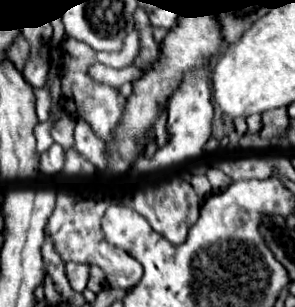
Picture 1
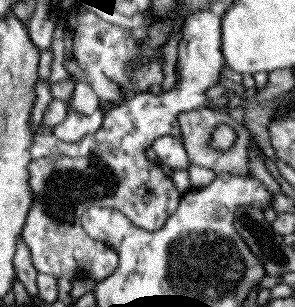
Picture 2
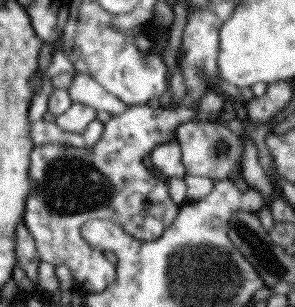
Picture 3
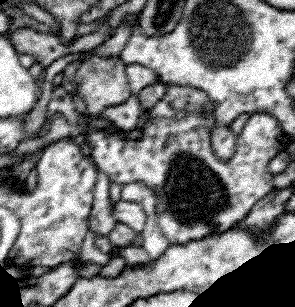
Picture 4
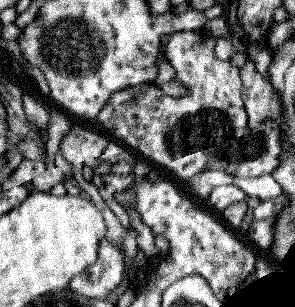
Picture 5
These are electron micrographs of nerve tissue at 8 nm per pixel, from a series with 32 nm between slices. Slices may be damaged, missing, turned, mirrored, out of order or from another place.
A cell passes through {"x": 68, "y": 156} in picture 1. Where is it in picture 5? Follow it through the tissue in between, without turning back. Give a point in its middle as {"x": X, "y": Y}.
{"x": 222, "y": 197}

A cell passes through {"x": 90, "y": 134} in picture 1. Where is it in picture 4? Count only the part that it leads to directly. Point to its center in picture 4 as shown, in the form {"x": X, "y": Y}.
{"x": 102, "y": 220}

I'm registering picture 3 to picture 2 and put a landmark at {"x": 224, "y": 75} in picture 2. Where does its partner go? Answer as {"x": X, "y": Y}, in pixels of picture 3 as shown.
{"x": 222, "y": 86}

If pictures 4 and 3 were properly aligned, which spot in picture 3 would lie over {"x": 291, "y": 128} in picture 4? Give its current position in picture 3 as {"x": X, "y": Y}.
{"x": 87, "y": 301}

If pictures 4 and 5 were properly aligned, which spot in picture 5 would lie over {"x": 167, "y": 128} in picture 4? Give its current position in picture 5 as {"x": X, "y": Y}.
{"x": 134, "y": 136}

